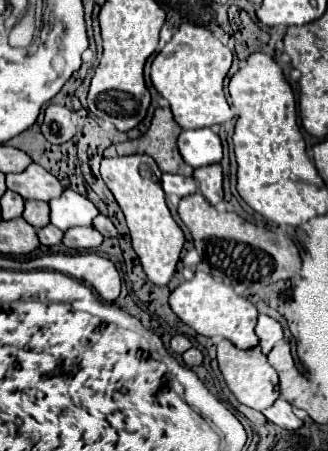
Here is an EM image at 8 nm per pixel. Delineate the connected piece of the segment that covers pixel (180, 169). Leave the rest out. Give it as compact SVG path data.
M167 106L157 108L149 130L135 140L127 140L123 144L117 144L117 154L119 156L149 154L157 162L161 172L191 176L193 168L183 162L183 158L177 150L179 132L181 132L181 128L173 120L171 110Z

